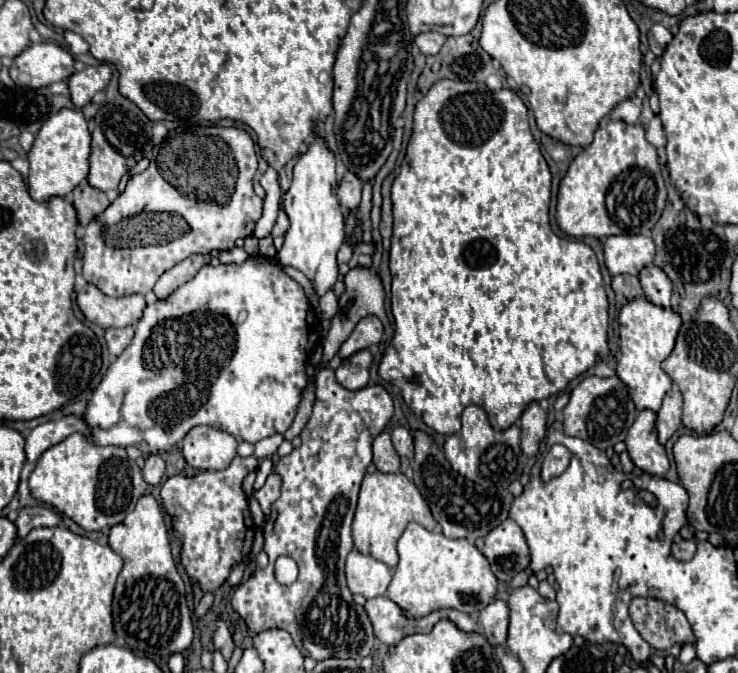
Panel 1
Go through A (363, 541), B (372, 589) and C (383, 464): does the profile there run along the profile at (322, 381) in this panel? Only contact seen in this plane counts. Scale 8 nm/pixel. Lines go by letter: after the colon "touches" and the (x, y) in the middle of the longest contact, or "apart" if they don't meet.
A: touches (355, 510)
B: touches (345, 574)
C: touches (372, 444)

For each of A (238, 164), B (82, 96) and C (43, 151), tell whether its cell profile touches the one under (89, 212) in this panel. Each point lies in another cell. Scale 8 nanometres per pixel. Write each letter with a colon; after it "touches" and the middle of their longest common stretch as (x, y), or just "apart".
A: touches (99, 214)
B: apart
C: touches (78, 184)

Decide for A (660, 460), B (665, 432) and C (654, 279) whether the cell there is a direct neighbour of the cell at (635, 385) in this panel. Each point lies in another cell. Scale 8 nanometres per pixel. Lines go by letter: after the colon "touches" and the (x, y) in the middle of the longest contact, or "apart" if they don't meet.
A: touches (648, 409)
B: touches (663, 398)
C: touches (656, 304)

